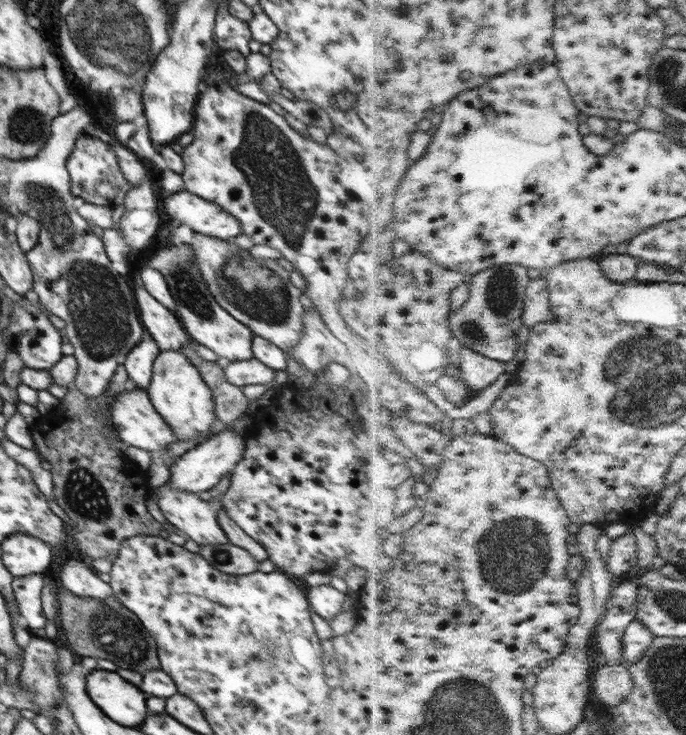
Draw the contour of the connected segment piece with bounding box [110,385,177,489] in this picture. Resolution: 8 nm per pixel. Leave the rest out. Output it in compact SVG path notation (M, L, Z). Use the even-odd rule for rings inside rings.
M129 385L127 390L120 392L112 406L110 406L110 419L114 424L118 437L127 445L146 450L152 456L146 475L147 485L153 489L164 485L170 480L170 471L166 467L168 462L168 446L176 442L176 433L170 429L170 425L164 421L162 415L156 411L150 402L147 390Z

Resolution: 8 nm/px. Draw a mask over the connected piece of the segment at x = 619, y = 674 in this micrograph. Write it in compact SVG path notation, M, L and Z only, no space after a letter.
M626 664L600 666L594 672L593 692L609 707L622 704L635 689L636 680Z

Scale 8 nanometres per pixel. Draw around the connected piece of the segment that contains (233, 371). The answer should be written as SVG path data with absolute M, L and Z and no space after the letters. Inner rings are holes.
M252 357L250 360L234 361L223 366L224 376L230 384L243 387L249 384L270 384L276 372Z

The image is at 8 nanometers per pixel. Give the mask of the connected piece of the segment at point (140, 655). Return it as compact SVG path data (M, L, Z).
M68 590L57 591L58 625L64 629L72 652L83 657L110 660L117 667L148 672L160 669L156 642L148 635L137 616L130 612L115 595L104 600L78 596Z

